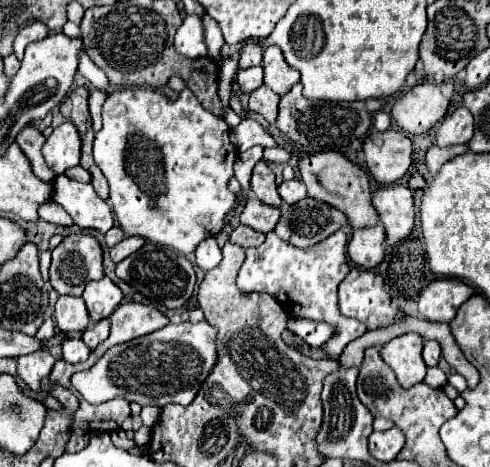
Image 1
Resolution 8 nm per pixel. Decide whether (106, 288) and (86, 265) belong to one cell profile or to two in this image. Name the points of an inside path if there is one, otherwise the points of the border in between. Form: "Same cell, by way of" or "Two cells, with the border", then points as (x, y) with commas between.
Two cells, with the border (82, 296), (85, 286), (90, 281), (100, 280), (102, 279), (102, 277), (105, 276)

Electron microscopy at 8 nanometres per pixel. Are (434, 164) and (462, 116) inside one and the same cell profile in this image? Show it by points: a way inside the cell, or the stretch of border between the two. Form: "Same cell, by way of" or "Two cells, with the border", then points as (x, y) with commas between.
Two cells, with the border (435, 142), (440, 147), (449, 147), (457, 144), (467, 144)

